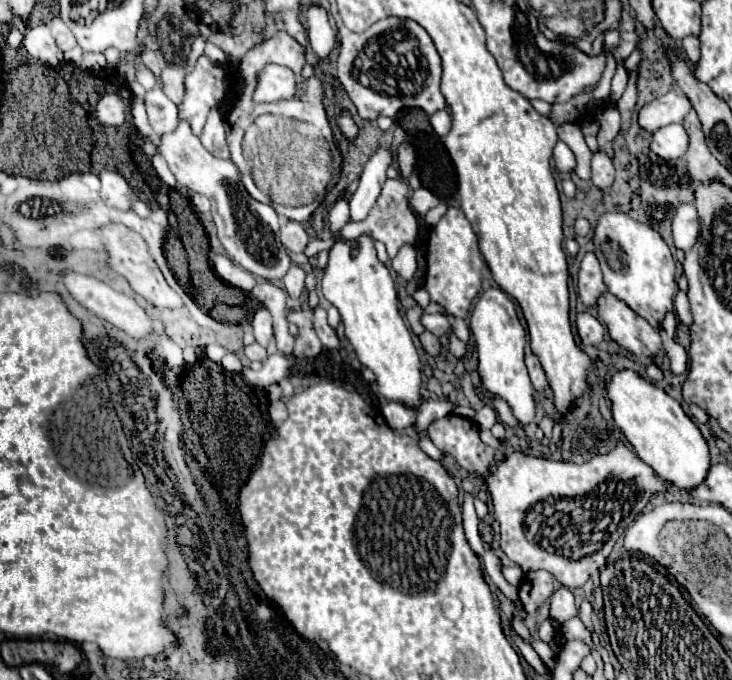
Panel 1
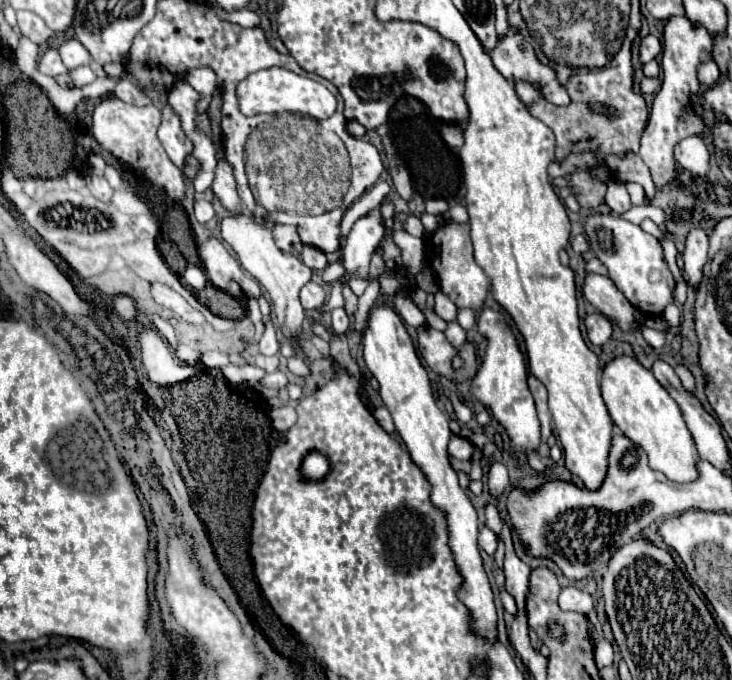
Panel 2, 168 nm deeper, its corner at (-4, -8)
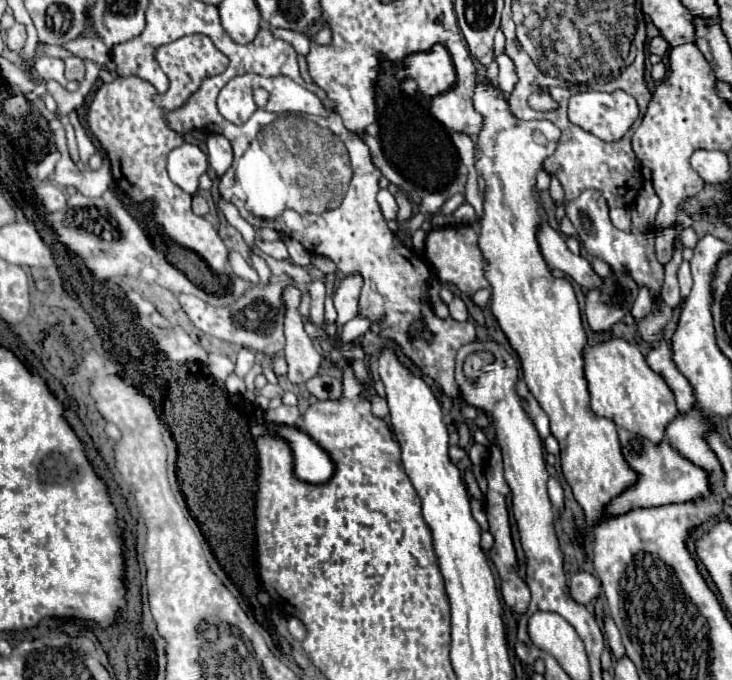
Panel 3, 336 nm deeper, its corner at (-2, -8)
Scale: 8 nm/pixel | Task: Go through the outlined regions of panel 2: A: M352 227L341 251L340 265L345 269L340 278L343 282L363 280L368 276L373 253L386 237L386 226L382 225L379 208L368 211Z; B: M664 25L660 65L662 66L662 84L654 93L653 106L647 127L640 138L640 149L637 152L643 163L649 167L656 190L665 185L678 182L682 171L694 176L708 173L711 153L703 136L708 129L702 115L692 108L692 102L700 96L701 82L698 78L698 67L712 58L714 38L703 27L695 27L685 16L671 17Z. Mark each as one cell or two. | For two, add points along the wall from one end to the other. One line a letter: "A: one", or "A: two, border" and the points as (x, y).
A: one
B: two, border (702, 137), (688, 135), (673, 150), (674, 158), (683, 170)

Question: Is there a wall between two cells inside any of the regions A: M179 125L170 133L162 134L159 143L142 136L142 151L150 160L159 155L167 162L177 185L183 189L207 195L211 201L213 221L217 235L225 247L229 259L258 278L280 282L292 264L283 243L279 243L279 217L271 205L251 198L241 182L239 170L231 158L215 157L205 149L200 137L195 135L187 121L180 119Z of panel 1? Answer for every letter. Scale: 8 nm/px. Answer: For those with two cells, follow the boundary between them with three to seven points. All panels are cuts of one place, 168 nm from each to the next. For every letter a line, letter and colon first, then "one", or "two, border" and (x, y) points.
A: one

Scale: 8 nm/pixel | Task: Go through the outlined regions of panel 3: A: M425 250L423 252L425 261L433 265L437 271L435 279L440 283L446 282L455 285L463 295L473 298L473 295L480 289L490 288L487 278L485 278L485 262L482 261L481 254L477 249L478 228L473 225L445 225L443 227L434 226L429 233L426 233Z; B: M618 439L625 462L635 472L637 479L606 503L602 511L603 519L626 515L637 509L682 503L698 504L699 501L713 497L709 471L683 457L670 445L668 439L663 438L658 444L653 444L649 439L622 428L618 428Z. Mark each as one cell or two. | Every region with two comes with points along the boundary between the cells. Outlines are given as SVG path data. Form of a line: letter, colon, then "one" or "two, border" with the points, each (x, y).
A: one
B: one

